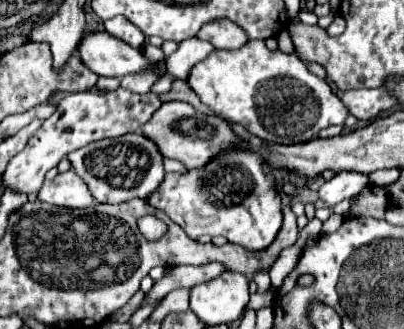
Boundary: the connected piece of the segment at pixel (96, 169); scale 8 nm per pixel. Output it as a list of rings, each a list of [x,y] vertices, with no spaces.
[[[129,133],[117,139],[101,139],[67,155],[77,175],[89,185],[99,203],[123,203],[125,199],[149,199],[165,177],[163,155],[157,145],[143,133]]]

